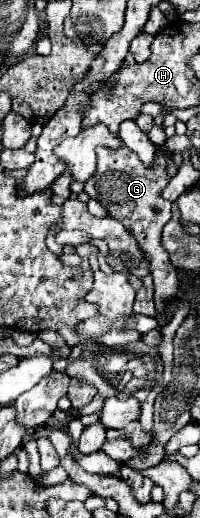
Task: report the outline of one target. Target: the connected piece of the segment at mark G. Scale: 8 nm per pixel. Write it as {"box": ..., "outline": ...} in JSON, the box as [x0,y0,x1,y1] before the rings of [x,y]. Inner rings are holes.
{"box":[85,145,179,313],"outline":[[[121,145],[117,149],[97,149],[97,169],[89,181],[85,181],[85,193],[91,199],[97,199],[109,217],[123,223],[129,233],[133,233],[137,245],[145,253],[145,259],[149,263],[149,271],[153,275],[153,287],[155,287],[155,305],[157,311],[163,313],[165,305],[173,299],[177,299],[177,287],[179,277],[177,269],[169,261],[169,253],[161,247],[161,229],[171,219],[171,203],[161,197],[161,191],[169,183],[167,173],[167,155],[163,153],[163,147],[155,147],[155,159],[151,167],[145,167],[145,163],[137,157],[135,151]]]}

